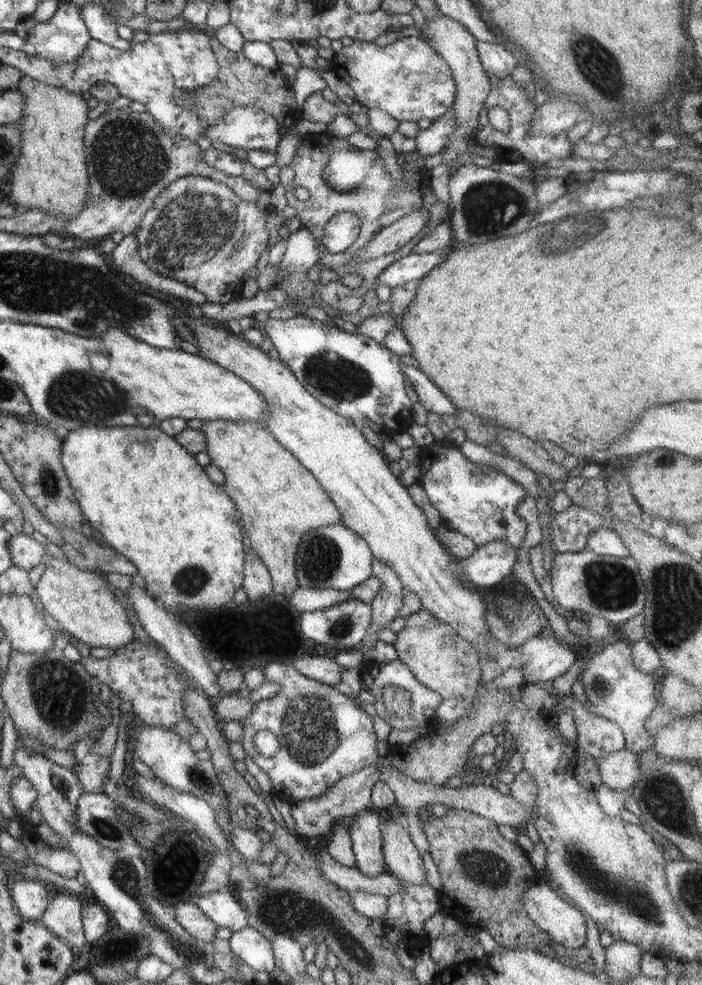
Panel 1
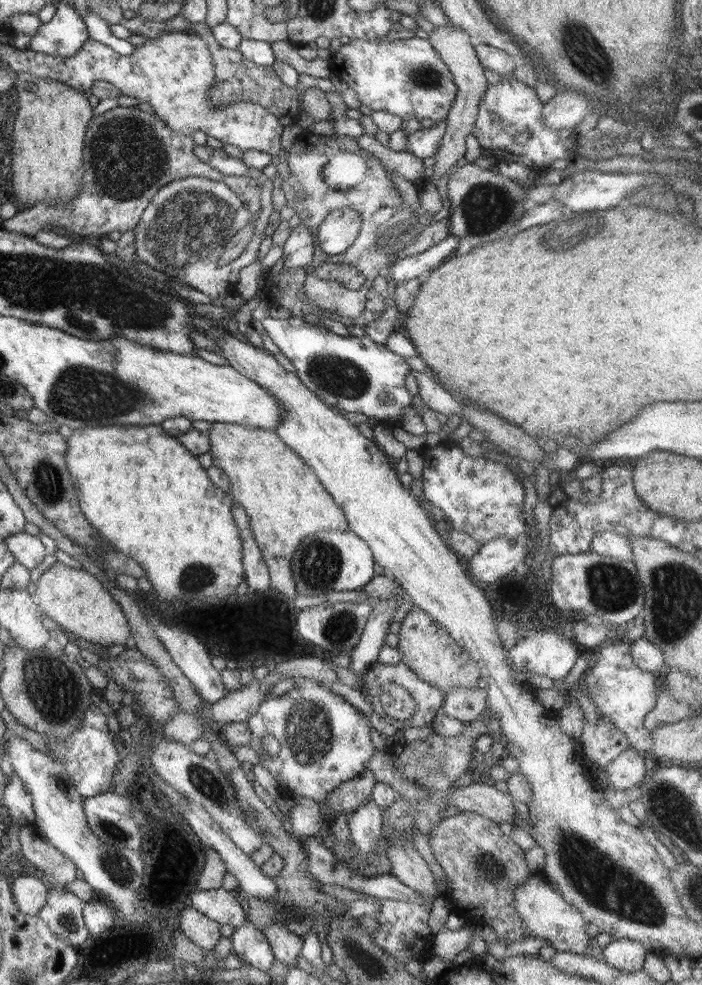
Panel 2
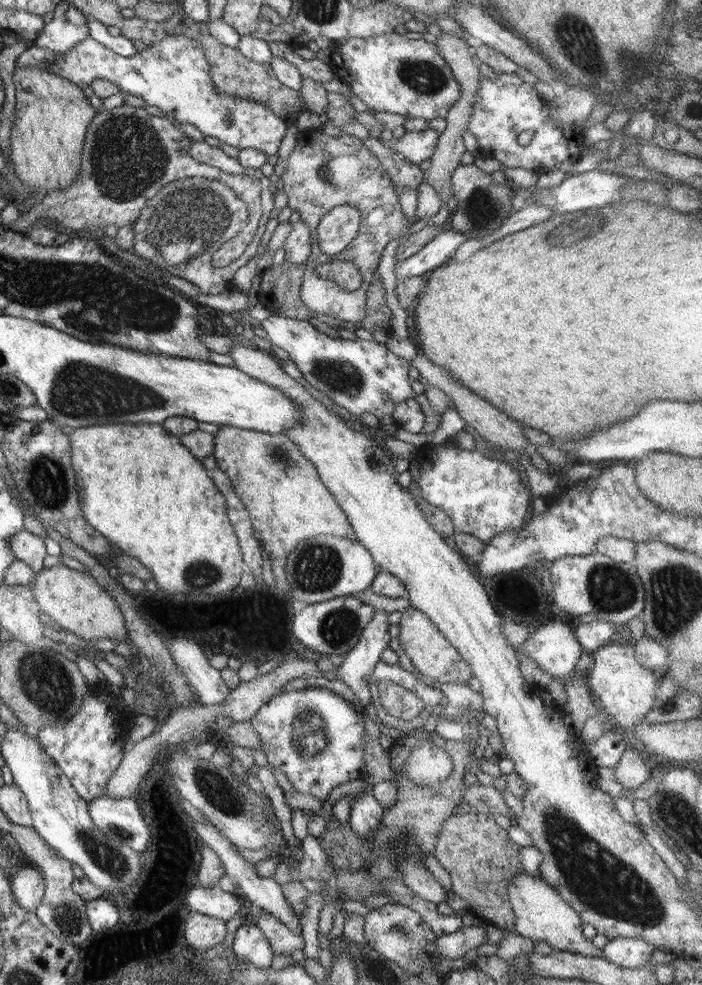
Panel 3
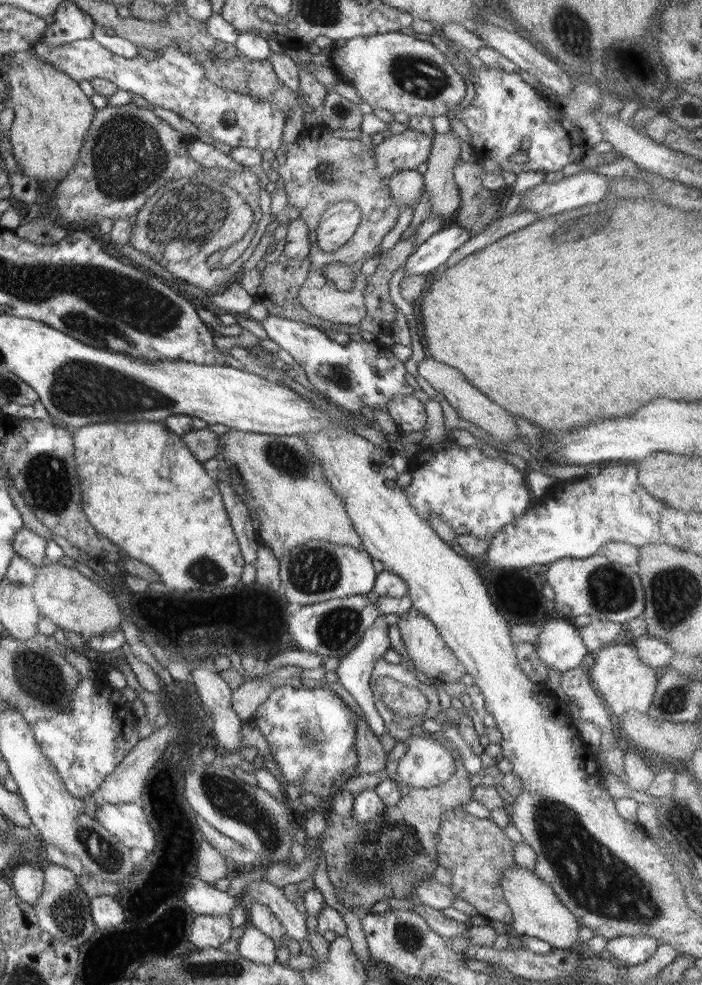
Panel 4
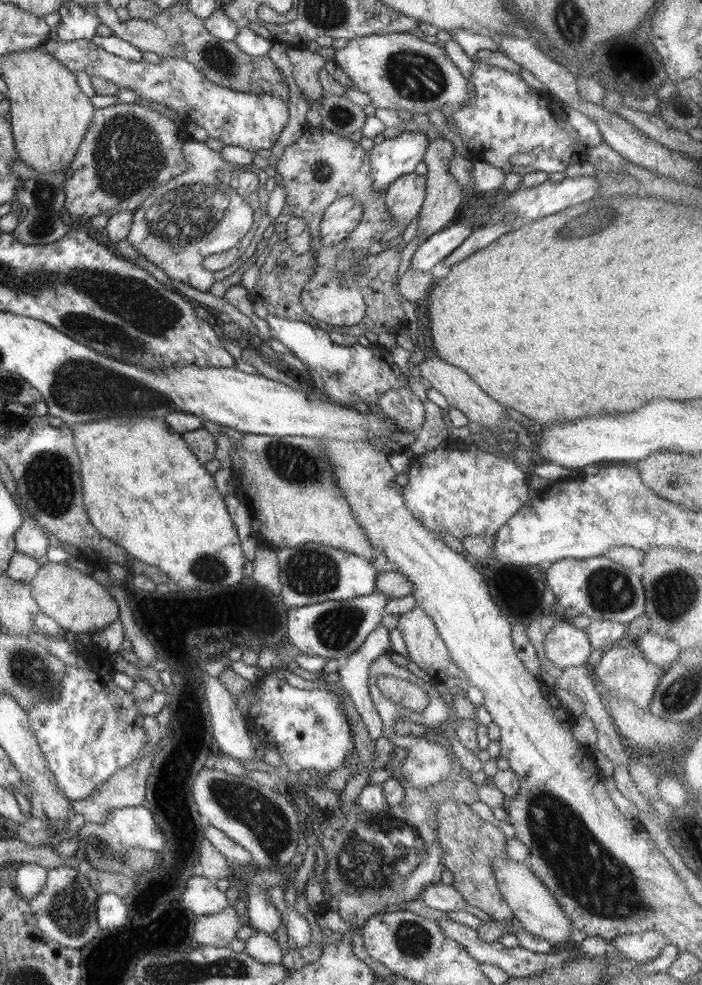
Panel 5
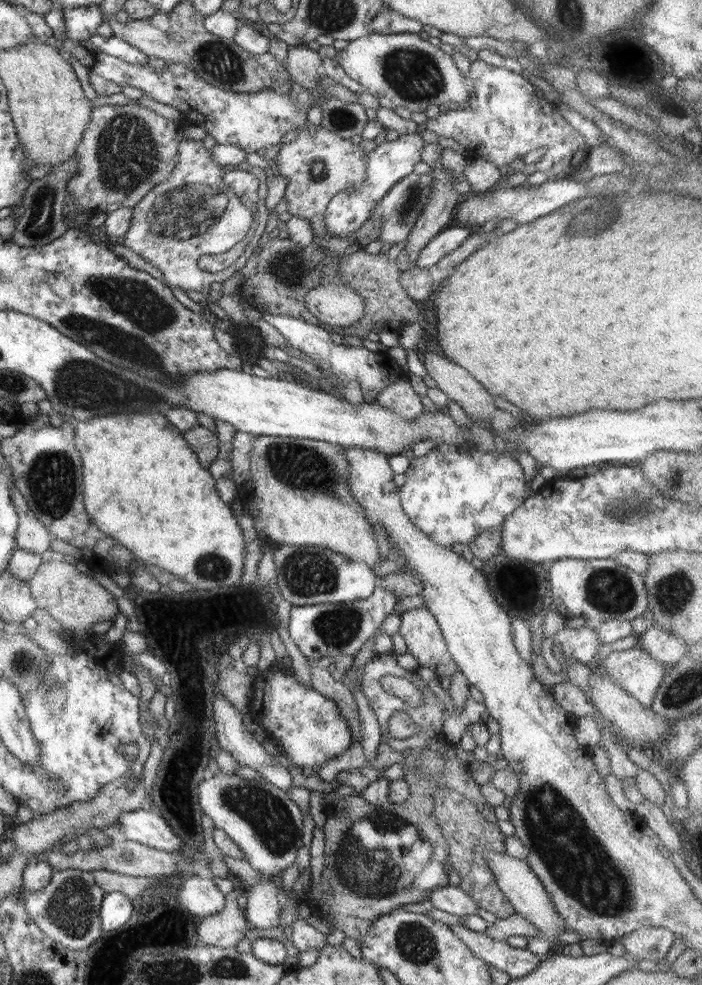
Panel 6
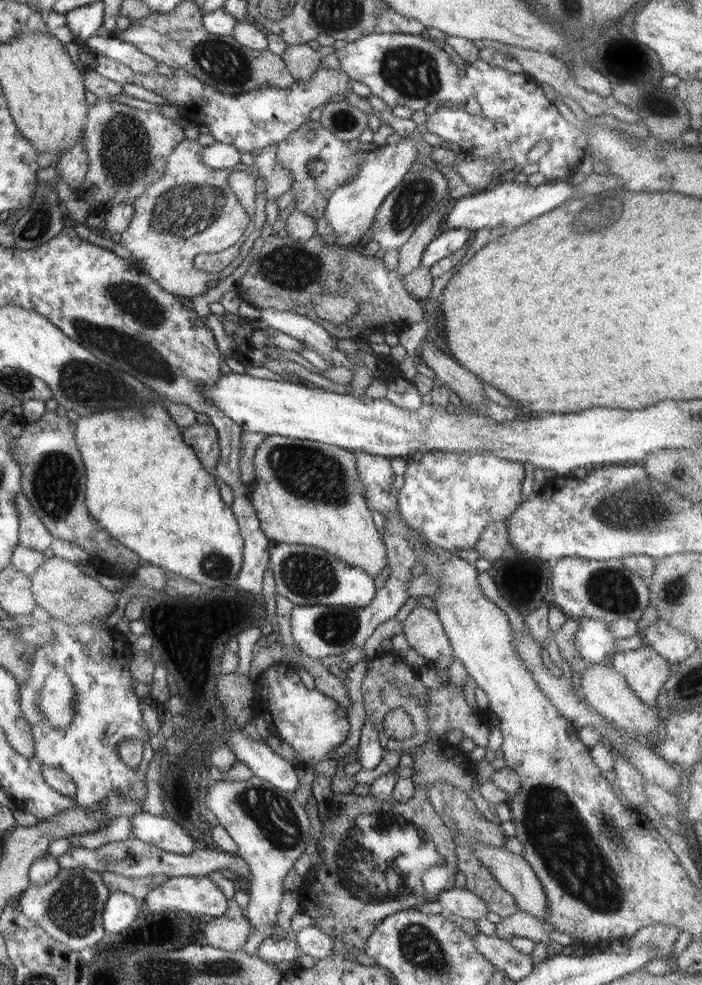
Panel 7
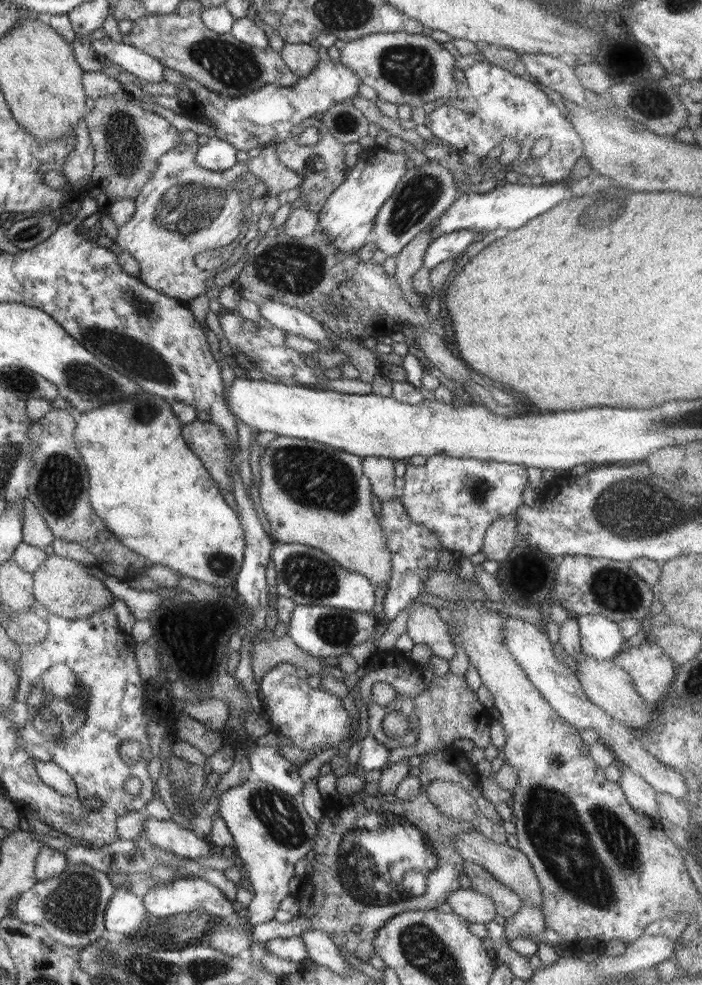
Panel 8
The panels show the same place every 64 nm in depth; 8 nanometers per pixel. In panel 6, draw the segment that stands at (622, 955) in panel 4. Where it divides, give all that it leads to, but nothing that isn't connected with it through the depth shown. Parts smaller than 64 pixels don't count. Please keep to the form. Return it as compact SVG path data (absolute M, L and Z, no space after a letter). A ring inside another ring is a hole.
M646 927L620 937L626 954L638 960L658 962L668 954L676 940L675 932L662 927Z

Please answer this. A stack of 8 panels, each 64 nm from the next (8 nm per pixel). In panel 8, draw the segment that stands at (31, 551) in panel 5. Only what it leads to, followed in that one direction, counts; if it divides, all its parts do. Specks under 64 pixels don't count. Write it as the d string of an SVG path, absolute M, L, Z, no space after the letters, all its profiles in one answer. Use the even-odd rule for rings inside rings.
M29 499L23 500L23 541L30 546L45 549L52 544L55 536L46 521Z

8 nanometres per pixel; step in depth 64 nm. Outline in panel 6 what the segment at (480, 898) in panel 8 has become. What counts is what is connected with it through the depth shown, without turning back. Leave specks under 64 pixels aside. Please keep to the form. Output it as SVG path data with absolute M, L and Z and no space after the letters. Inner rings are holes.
M459 886L436 888L428 895L428 900L438 910L443 910L448 912L448 914L456 914L459 917L467 914L476 914L476 910L479 909L472 897L466 895Z

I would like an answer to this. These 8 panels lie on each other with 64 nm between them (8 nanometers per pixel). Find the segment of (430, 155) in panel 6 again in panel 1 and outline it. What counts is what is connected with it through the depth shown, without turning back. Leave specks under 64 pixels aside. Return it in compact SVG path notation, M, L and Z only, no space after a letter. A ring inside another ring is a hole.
M438 7L438 15L435 17L426 17L425 24L417 25L420 30L418 38L425 40L430 48L433 48L451 68L453 79L457 84L457 93L454 104L452 106L455 112L456 127L454 133L449 138L445 150L442 150L444 160L442 163L446 164L457 159L460 155L468 152L470 145L466 143L465 138L468 134L473 134L476 127L478 127L479 112L484 106L488 93L493 89L488 73L484 70L479 59L477 51L477 39L474 35L462 24L441 12Z

